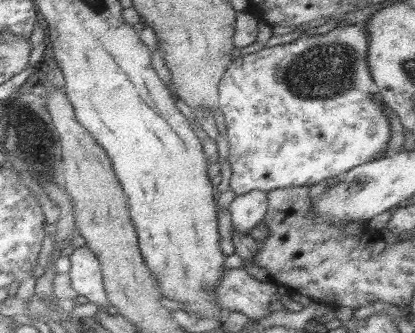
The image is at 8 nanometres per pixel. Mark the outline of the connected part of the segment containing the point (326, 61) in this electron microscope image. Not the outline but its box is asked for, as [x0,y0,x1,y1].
[219,24,390,196]

